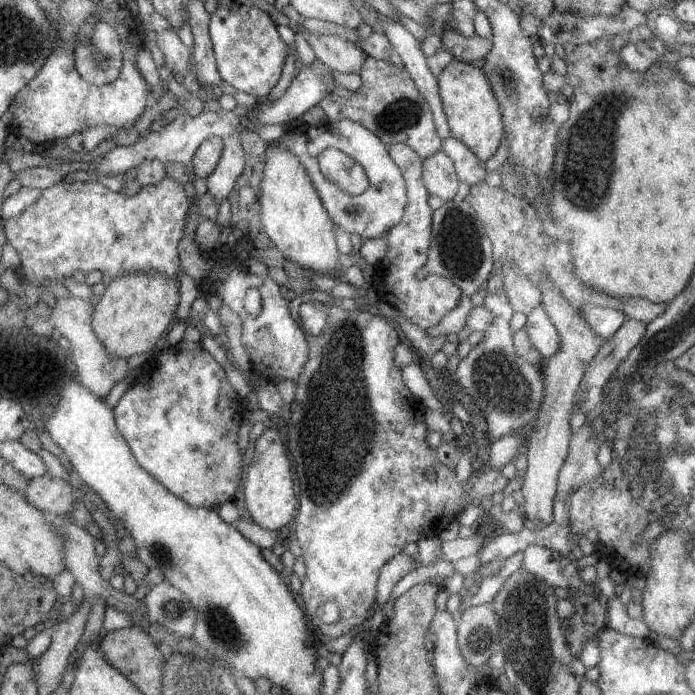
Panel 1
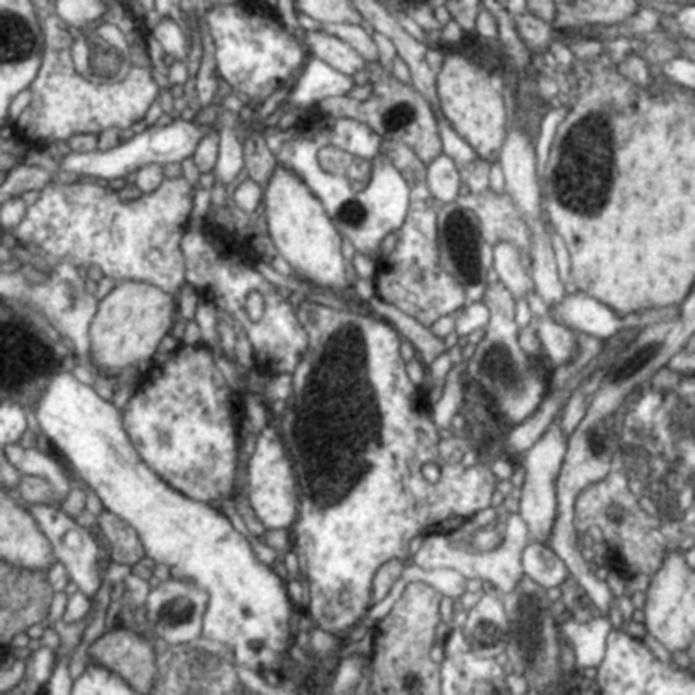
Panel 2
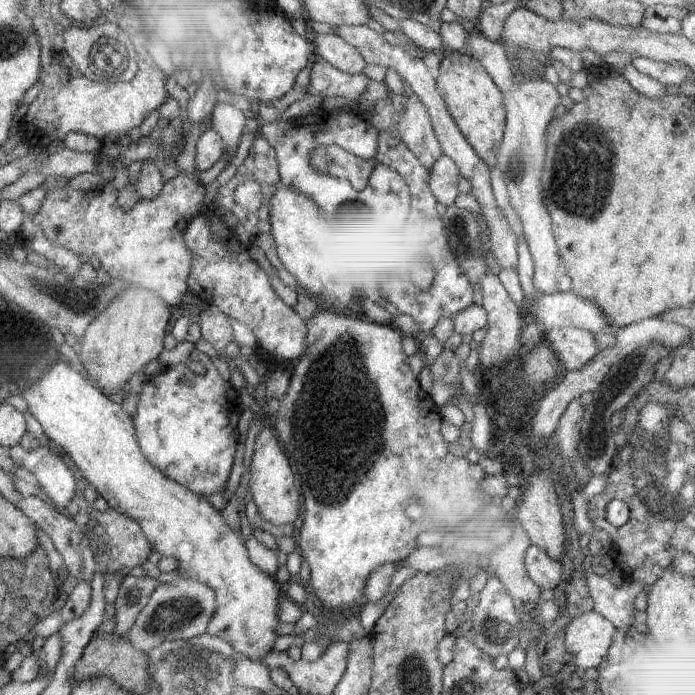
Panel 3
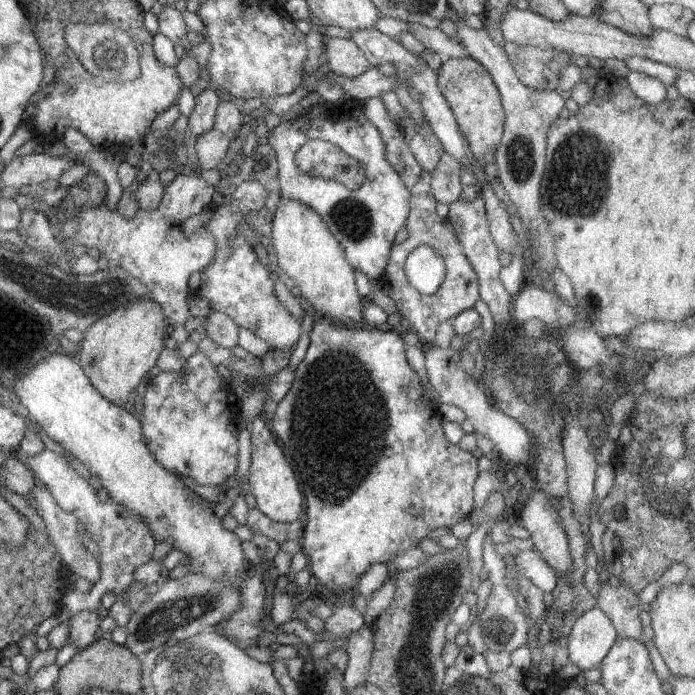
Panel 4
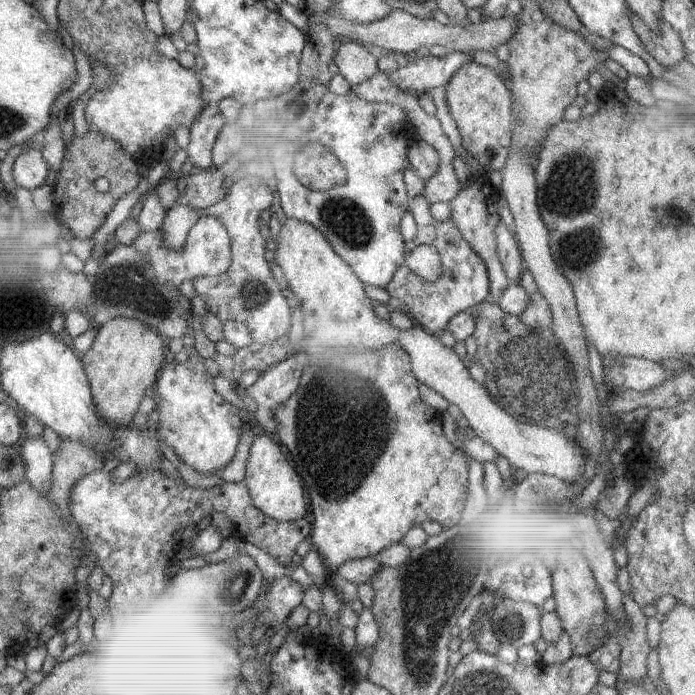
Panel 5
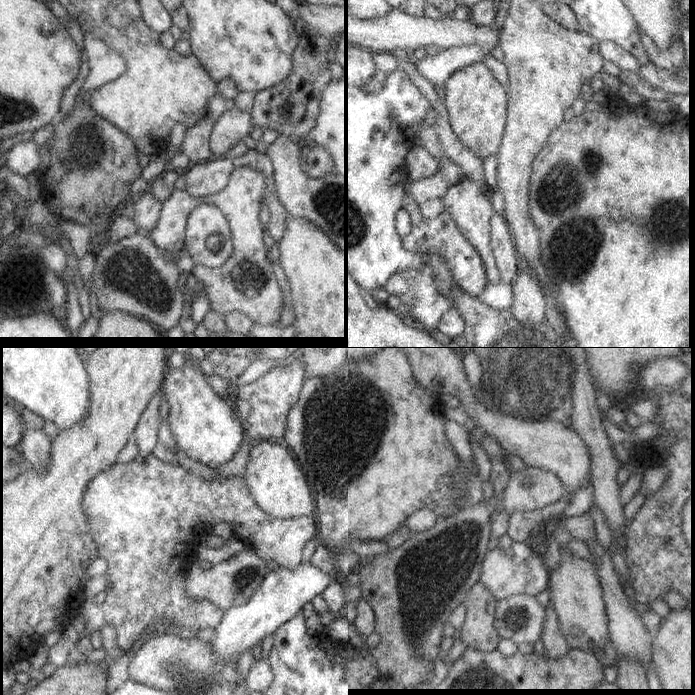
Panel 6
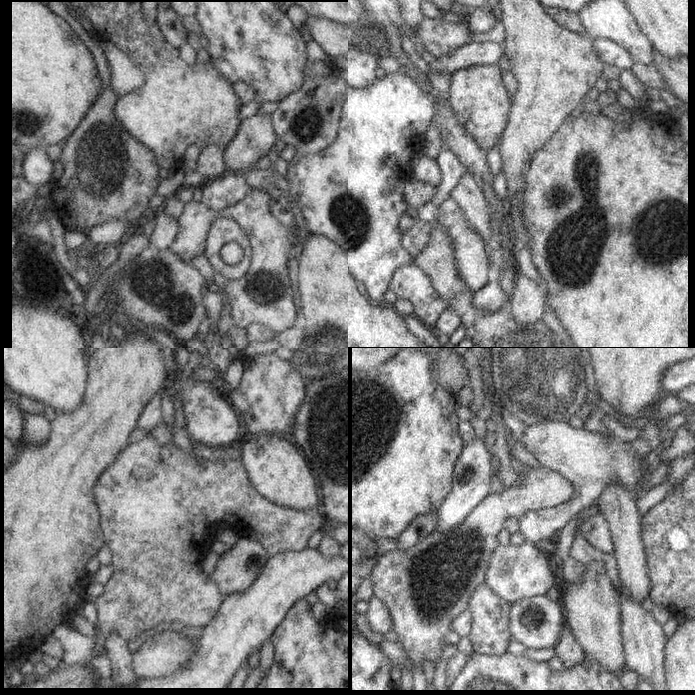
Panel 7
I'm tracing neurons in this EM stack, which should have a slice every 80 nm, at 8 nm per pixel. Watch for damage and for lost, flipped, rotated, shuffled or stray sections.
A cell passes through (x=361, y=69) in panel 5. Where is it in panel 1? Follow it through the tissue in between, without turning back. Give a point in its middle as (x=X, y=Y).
(x=341, y=55)

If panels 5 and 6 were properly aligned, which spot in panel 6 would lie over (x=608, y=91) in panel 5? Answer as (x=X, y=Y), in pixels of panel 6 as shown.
(x=601, y=90)

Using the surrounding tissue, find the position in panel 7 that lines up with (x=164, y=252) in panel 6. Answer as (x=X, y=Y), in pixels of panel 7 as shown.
(x=180, y=264)

